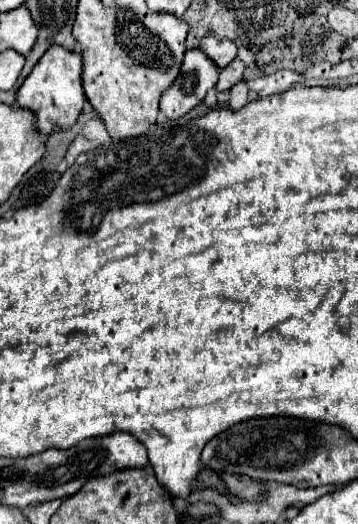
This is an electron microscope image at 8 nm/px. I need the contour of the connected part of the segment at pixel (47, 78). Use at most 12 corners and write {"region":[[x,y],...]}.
{"region":[[50,46],[16,94],[44,138],[84,104],[82,58]]}

